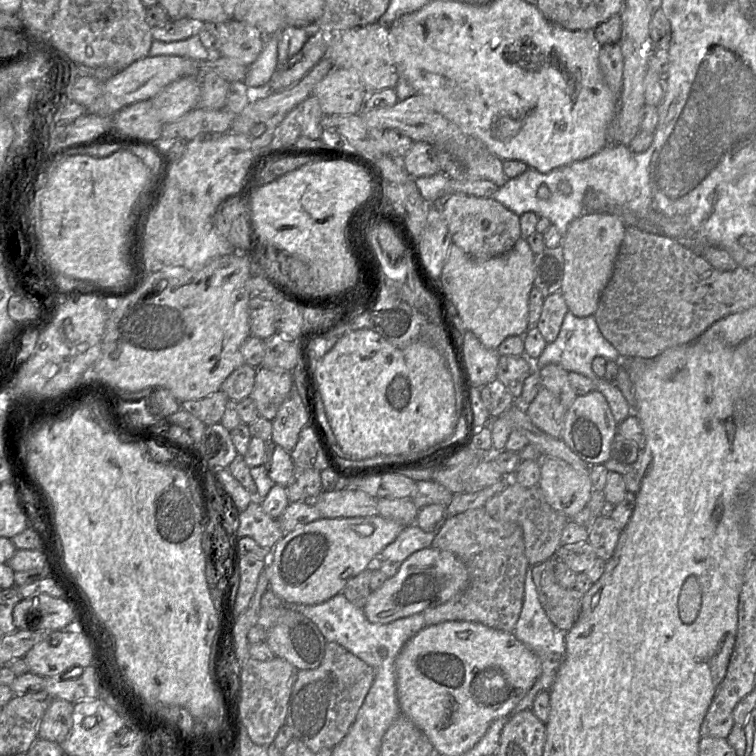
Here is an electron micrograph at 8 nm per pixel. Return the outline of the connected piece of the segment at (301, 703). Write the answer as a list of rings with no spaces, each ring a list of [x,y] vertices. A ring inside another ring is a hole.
[[[326,642],[321,664],[315,669],[299,670],[288,702],[286,724],[295,738],[302,741],[312,752],[323,748],[332,749],[348,733],[375,678],[374,670],[360,658],[336,642]]]

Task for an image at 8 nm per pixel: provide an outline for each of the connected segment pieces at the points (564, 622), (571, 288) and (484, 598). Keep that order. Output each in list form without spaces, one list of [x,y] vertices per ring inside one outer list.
[[[547,559],[530,569],[541,606],[552,623],[567,632],[579,616],[583,594],[558,584],[554,577],[555,563],[553,559]]]
[[[584,212],[569,224],[559,245],[562,246],[564,258],[560,292],[568,311],[574,316],[581,318],[595,314],[601,294],[613,275],[624,231],[625,225],[621,219],[601,212]]]
[[[484,507],[471,509],[447,518],[431,547],[456,555],[464,563],[469,581],[467,587],[449,601],[422,612],[425,625],[469,621],[513,632],[523,606],[525,577],[530,566],[524,554],[521,527],[514,522],[493,519]]]

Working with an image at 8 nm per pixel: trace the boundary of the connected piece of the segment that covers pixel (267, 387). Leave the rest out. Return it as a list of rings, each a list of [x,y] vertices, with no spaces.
[[[257,368],[250,397],[255,401],[259,417],[272,420],[293,387],[291,371]]]

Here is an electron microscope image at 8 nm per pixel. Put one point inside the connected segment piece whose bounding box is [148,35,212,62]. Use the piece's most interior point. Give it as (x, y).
(192, 47)

